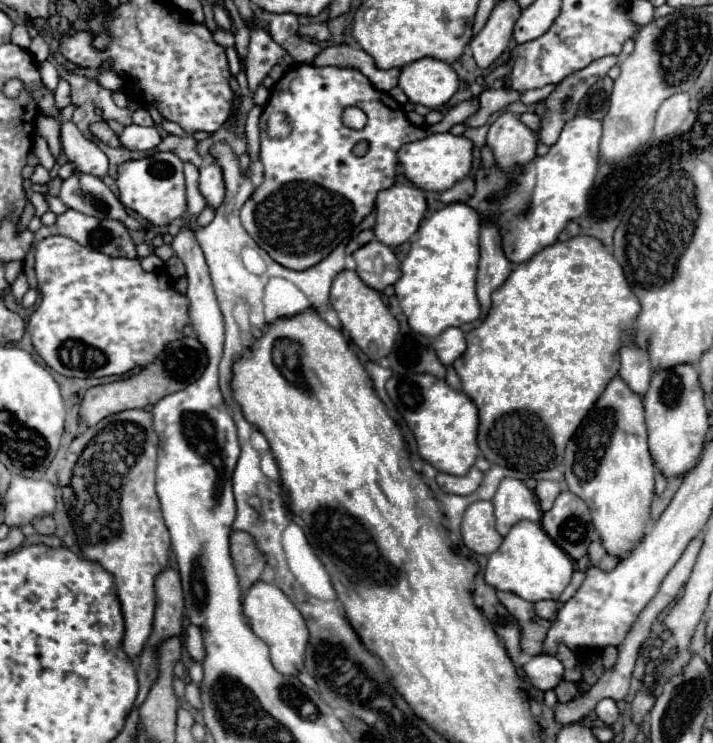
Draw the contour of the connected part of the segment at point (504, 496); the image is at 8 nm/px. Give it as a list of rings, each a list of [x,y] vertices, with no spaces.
[[[505,478],[495,496],[493,496],[493,506],[495,506],[495,518],[497,518],[497,532],[505,536],[513,524],[519,520],[531,520],[531,522],[541,522],[541,508],[537,504],[535,494],[515,478]]]

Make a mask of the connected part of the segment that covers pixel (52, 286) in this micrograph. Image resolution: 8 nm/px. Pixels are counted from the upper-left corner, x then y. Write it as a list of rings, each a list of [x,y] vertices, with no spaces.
[[[49,236],[45,240],[41,240],[37,244],[37,252],[35,252],[35,272],[37,272],[37,280],[39,280],[39,292],[43,294],[43,300],[39,304],[39,308],[31,314],[29,322],[27,322],[27,330],[31,330],[31,340],[33,346],[37,350],[37,354],[45,360],[47,366],[51,366],[55,372],[63,374],[63,376],[71,376],[71,378],[101,378],[101,376],[113,376],[113,374],[125,374],[135,366],[147,366],[155,360],[155,356],[165,348],[165,344],[169,344],[171,340],[181,338],[181,330],[183,326],[189,324],[189,300],[185,294],[179,294],[173,284],[171,284],[171,276],[165,272],[145,272],[139,264],[139,260],[129,260],[129,258],[111,258],[103,252],[97,250],[89,250],[81,244],[77,244],[75,240],[67,238],[67,236]]]

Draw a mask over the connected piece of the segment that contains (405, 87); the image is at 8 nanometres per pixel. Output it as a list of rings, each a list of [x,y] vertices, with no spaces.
[[[423,58],[403,68],[399,76],[399,88],[407,94],[409,102],[437,110],[457,92],[459,78],[447,62]]]

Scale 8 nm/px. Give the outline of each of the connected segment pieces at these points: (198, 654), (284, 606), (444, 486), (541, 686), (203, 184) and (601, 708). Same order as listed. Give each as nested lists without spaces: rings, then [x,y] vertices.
[[[191,624],[191,626],[185,630],[185,634],[187,634],[187,642],[185,642],[187,652],[191,654],[191,658],[193,658],[193,660],[203,662],[205,650],[203,650],[203,638],[201,638],[201,630],[199,630],[197,626],[193,626],[193,624]]]
[[[257,580],[245,600],[243,600],[243,614],[249,618],[251,630],[269,646],[269,656],[273,666],[287,676],[297,676],[299,670],[303,670],[303,658],[305,658],[305,646],[309,640],[309,630],[305,626],[305,620],[301,612],[295,608],[295,604],[283,594],[281,588],[275,584]]]
[[[475,466],[469,468],[463,476],[451,476],[451,474],[437,474],[437,484],[447,494],[471,494],[483,480],[483,472],[479,472]]]
[[[547,654],[533,656],[523,666],[523,672],[537,690],[553,690],[563,680],[563,664]]]
[[[207,164],[205,168],[199,170],[199,192],[203,194],[207,206],[219,208],[225,196],[225,184],[223,184],[223,174],[217,164]]]
[[[609,698],[601,700],[597,706],[595,706],[595,712],[599,716],[599,720],[605,724],[605,726],[613,726],[615,720],[619,718],[619,710],[617,710],[617,704]]]

